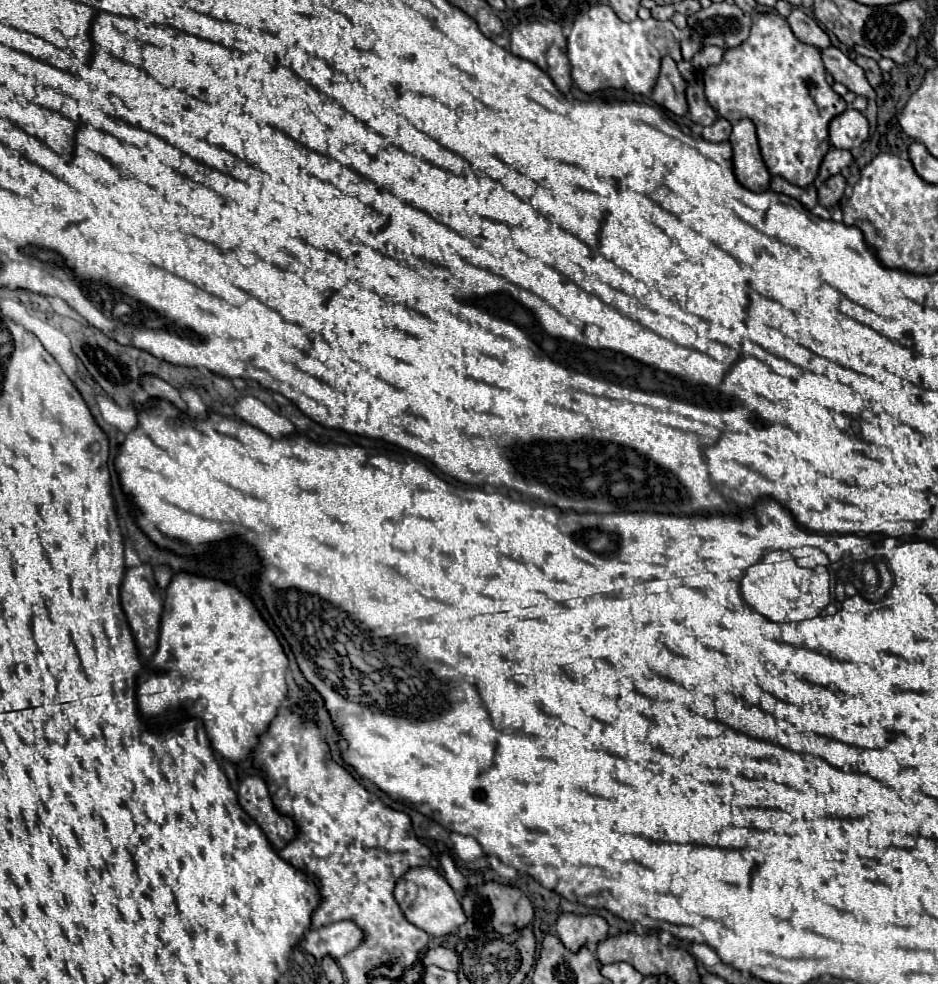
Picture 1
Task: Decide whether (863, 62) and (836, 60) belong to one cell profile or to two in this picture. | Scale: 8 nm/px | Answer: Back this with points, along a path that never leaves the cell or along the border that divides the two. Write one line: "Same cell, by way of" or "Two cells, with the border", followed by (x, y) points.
Two cells, with the border (855, 60), (857, 65), (865, 72), (871, 87), (877, 90)

